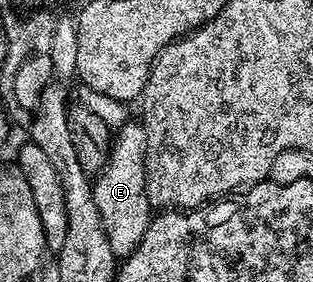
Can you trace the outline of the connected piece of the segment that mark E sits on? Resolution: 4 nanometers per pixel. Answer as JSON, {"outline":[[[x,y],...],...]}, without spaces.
{"outline":[[[128,121],[114,132],[107,164],[93,179],[93,201],[97,201],[97,213],[101,213],[105,237],[109,237],[109,249],[113,249],[117,257],[126,257],[135,252],[153,218],[153,208],[147,196],[146,156],[147,134],[142,122]]]}

